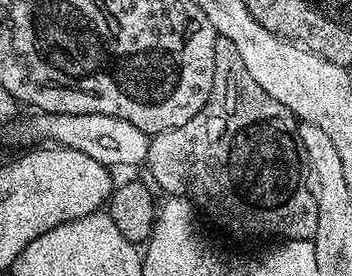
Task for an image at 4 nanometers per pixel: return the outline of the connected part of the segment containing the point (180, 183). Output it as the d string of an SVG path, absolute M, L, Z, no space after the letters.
M216 36L213 87L209 91L209 99L205 103L205 107L201 107L201 111L197 111L197 115L193 115L193 119L189 119L189 123L176 129L161 131L151 137L145 169L151 172L152 178L150 177L150 180L156 186L159 184L164 189L164 194L172 197L184 197L186 201L190 201L195 206L196 210L203 212L204 209L209 216L215 217L217 224L224 225L231 233L244 233L247 237L279 237L275 239L309 241L314 238L317 231L317 199L311 194L311 189L307 185L305 158L299 143L299 127L300 122L284 105L277 103L277 99L273 99L273 95L269 95L269 91L261 91L261 87L257 87L253 75L249 75L244 61L241 60L241 54L238 53L237 47L233 47L233 43L229 43L229 39Z

